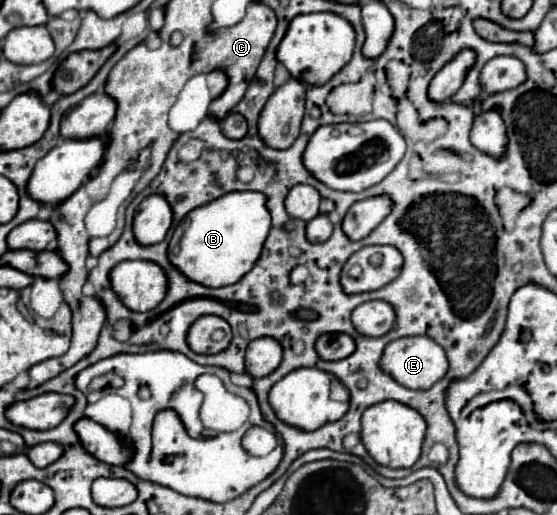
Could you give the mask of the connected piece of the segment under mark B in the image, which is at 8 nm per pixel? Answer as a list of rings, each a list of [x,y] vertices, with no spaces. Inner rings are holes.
[[[229,192],[191,210],[175,228],[169,242],[169,262],[191,282],[223,288],[239,282],[257,262],[271,228],[265,198],[259,192]]]

